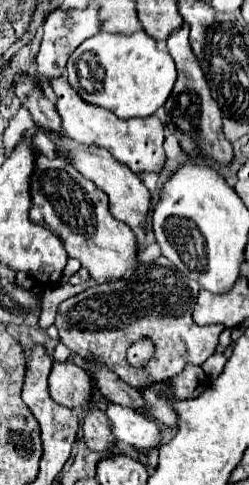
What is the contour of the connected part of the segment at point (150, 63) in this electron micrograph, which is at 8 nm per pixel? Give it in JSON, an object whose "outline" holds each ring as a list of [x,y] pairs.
{"outline":[[[143,30],[131,34],[131,36],[123,36],[123,34],[105,34],[99,32],[91,38],[87,38],[69,58],[67,62],[67,80],[71,84],[73,90],[77,90],[77,94],[93,106],[101,106],[109,112],[113,112],[117,118],[128,120],[133,117],[148,117],[162,107],[175,84],[175,62],[173,58],[165,52],[165,50],[157,50],[157,42],[153,38],[149,38]]]}

